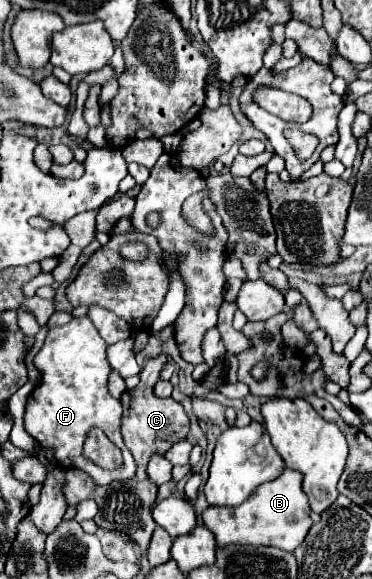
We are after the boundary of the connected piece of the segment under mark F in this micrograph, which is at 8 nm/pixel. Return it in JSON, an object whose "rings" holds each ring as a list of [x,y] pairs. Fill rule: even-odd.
{"rings":[[[89,316],[73,318],[65,326],[51,328],[43,348],[35,354],[33,364],[41,372],[41,382],[27,398],[27,408],[23,416],[23,428],[41,448],[47,448],[55,454],[55,460],[61,468],[79,468],[97,486],[107,486],[111,482],[125,482],[135,476],[135,462],[127,450],[121,436],[121,402],[115,400],[107,390],[107,380],[111,374],[109,360],[105,358],[107,344],[95,330]],[[91,428],[101,428],[105,436],[123,452],[123,466],[107,472],[97,468],[93,462],[83,458],[83,444]]]}

